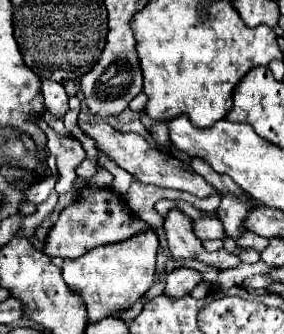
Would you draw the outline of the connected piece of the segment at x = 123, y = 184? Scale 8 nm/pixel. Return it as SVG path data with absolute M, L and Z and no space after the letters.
M99 153L99 161L101 161L101 165L109 171L109 173L113 173L113 183L111 183L111 189L113 191L117 191L117 193L121 193L121 195L125 195L127 193L127 189L131 187L131 183L135 181L135 177L131 175L131 173L127 173L125 169L121 169L117 163L113 163L111 159L107 159L103 153Z

